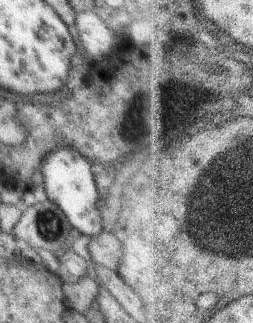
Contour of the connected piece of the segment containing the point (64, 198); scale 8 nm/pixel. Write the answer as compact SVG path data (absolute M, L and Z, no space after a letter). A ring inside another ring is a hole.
M61 145L48 153L40 171L48 199L65 213L72 228L94 238L103 232L103 215L98 191L99 181L93 177L91 164L71 146Z

